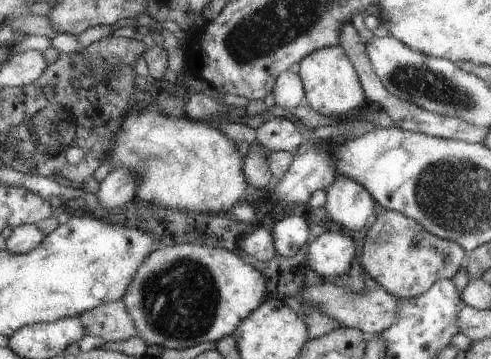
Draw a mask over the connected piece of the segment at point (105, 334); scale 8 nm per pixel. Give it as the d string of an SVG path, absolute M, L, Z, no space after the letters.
M121 300L103 302L94 309L81 313L83 330L91 336L99 336L103 342L120 342L137 338L137 330Z

